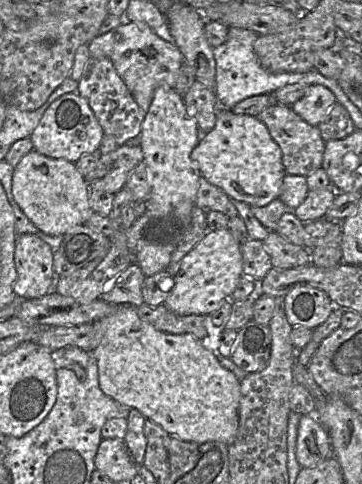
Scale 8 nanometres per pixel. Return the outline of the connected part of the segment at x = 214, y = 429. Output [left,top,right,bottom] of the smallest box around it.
[90,305,240,444]

